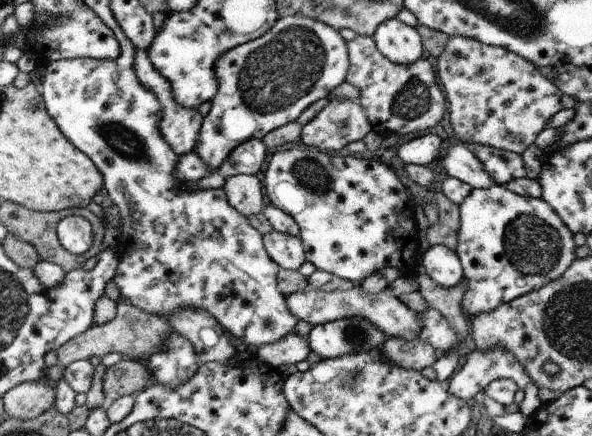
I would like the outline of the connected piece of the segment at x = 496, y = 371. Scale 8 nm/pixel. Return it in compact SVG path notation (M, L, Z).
M493 347L490 351L473 350L468 355L467 361L461 370L455 372L455 376L449 378L445 384L447 390L467 402L477 393L483 391L486 386L495 379L511 379L517 384L519 390L524 391L524 400L520 412L528 418L535 412L543 402L539 400L538 386L524 370L522 364L516 360L510 350L505 347Z

